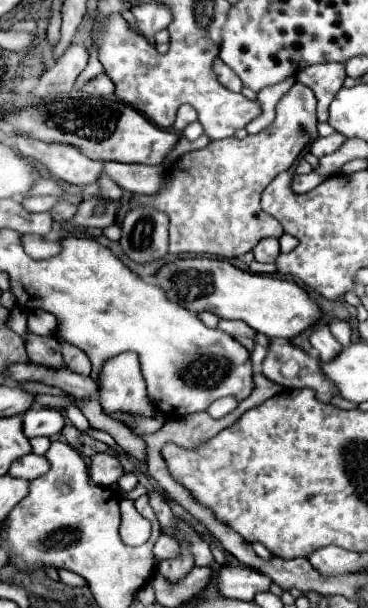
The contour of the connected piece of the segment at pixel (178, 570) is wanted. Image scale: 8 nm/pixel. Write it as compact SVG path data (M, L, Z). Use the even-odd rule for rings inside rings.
M179 541L179 543L181 543L183 555L177 559L167 559L167 561L159 563L159 575L163 575L171 585L179 583L193 569L193 557L187 549L187 543L183 543L183 541Z

